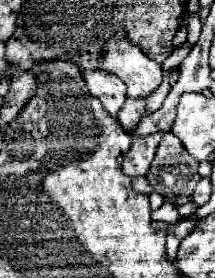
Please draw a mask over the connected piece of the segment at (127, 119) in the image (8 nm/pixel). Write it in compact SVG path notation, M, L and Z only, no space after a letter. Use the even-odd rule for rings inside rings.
M126 99L126 102L122 105L122 111L118 113L120 127L126 129L126 131L132 131L134 125L140 123L144 107L146 107L146 99Z

